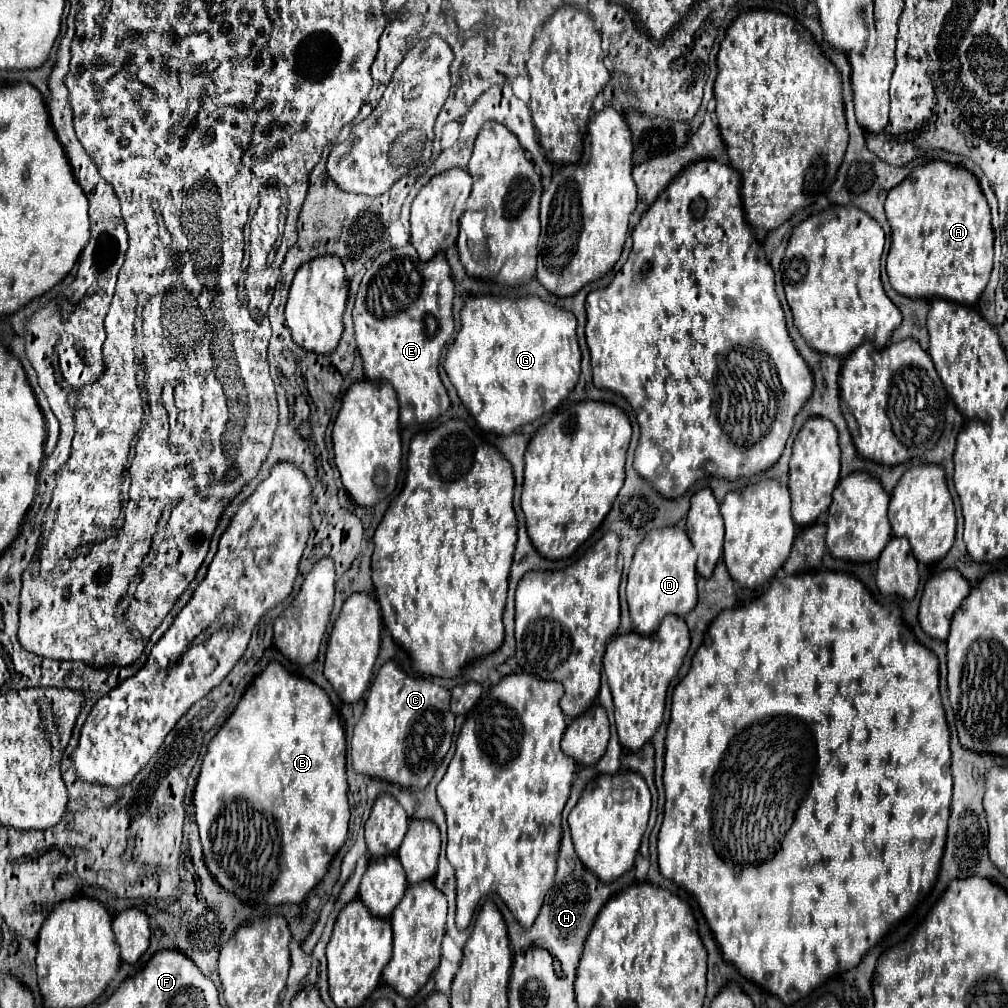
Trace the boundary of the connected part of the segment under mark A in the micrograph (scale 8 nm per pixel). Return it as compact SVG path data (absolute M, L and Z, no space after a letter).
M930 160L890 190L884 210L892 228L886 272L894 290L912 298L944 298L972 306L990 280L994 258L990 208L976 176L962 166Z

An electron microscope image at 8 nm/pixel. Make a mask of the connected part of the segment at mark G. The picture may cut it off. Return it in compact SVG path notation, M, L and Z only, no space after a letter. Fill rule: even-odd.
M488 294L470 296L460 310L460 330L458 330L458 334L444 358L444 370L446 370L448 378L452 380L462 404L476 418L476 422L482 430L496 432L496 434L510 434L518 426L524 426L524 424L536 420L538 416L542 416L544 412L554 410L574 390L578 376L580 376L580 346L578 346L578 338L576 338L576 316L564 308L558 308L558 306L538 298L538 296L526 296L526 298L504 298L504 296L488 296Z

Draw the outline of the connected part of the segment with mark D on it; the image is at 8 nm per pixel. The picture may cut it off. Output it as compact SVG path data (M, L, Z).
M666 526L646 534L634 552L626 584L634 630L638 634L652 634L666 614L686 616L696 606L696 580L696 550L682 528Z

